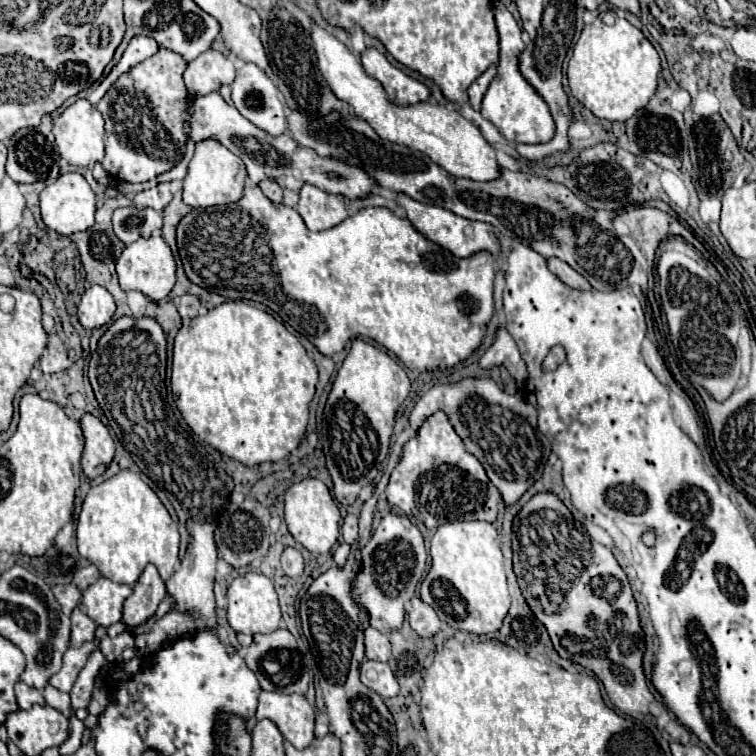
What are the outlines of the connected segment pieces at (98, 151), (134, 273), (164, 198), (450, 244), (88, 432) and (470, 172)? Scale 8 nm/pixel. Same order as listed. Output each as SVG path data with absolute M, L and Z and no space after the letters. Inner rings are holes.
M78 99L70 107L62 111L62 115L54 121L54 137L58 145L58 153L70 165L78 167L92 167L96 161L104 157L104 119L96 105L88 99Z
M154 233L148 239L138 239L130 245L126 245L126 249L122 251L120 259L116 261L116 273L120 279L120 287L124 291L142 291L144 295L148 295L154 301L164 299L174 283L176 283L176 261L174 255L168 247L168 243L162 239L160 233Z
M158 183L150 189L144 189L140 193L134 195L134 205L138 209L146 209L146 207L152 207L156 211L162 211L172 199L172 191L170 191L170 185L168 183Z
M398 193L398 205L406 211L406 219L414 225L414 229L418 233L422 233L428 241L448 249L454 257L470 257L476 251L490 251L492 255L500 253L500 245L498 245L498 237L496 237L496 229L490 223L482 223L482 221L470 221L464 219L460 215L454 215L452 211L446 211L442 207L436 205L426 205L420 201L410 199L404 193Z
M90 413L82 417L80 425L84 431L84 439L86 439L84 453L82 453L82 471L88 479L94 479L102 475L106 467L110 465L114 457L114 441L106 425Z
M312 25L312 41L318 57L318 69L334 95L352 105L354 113L366 119L382 139L426 153L430 159L434 159L434 163L444 167L454 177L464 177L472 181L498 179L498 171L502 171L502 167L496 161L494 147L484 139L478 127L474 127L458 113L456 107L428 103L398 107L388 101L382 85L374 77L366 75L360 59L352 55L336 37L320 29L318 25Z

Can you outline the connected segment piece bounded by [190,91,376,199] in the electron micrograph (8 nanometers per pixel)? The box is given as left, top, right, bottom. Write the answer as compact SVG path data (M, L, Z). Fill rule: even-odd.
M216 91L210 95L194 97L194 103L190 105L190 139L194 143L202 143L202 139L218 139L218 143L234 151L234 155L244 161L252 183L260 183L262 179L276 179L282 187L292 191L300 191L304 183L310 183L328 193L342 193L350 199L366 197L376 187L376 183L362 169L350 167L338 159L320 157L314 149L300 147L286 133L274 139L244 119L240 111L234 105L228 105Z

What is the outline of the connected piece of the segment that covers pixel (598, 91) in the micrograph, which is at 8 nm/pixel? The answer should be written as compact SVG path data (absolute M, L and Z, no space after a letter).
M600 17L584 25L568 61L568 85L572 95L596 117L608 121L626 121L638 109L646 107L656 93L658 73L658 51L644 33L624 17L616 17L614 25L606 25Z

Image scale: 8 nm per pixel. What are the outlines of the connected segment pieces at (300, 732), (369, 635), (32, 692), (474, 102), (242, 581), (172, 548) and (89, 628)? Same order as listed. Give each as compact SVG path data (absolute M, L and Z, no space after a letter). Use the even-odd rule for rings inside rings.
M262 691L256 719L274 721L284 739L296 749L306 749L314 741L314 709L304 695Z
M368 627L364 631L364 645L366 645L366 657L374 661L388 661L390 657L390 641L380 631Z
M22 681L16 683L16 699L18 699L18 707L20 707L20 709L30 709L30 707L36 705L36 703L44 705L42 693L40 693L38 689L22 683Z
M496 65L488 67L488 69L470 85L470 89L468 89L470 105L472 105L476 111L480 111L480 101L482 101L482 97L484 97L484 93L486 93L490 81L494 79L494 75L496 75Z
M246 573L232 581L228 587L228 623L236 633L272 633L280 627L282 615L278 607L278 597L274 591L274 583L262 573Z
M122 469L120 473L116 473L114 477L106 479L104 483L100 483L96 487L90 487L90 491L88 491L88 495L86 495L84 503L82 503L76 537L80 555L84 559L88 559L90 563L94 563L98 567L98 571L106 579L112 579L116 583L134 585L148 563L156 565L160 577L164 581L168 581L170 575L180 565L180 534L176 523L172 521L168 509L162 505L158 495L140 479L138 473L128 471L128 469Z
M80 607L72 611L70 619L72 619L72 625L70 625L70 645L72 647L80 647L82 643L94 639L96 623Z

